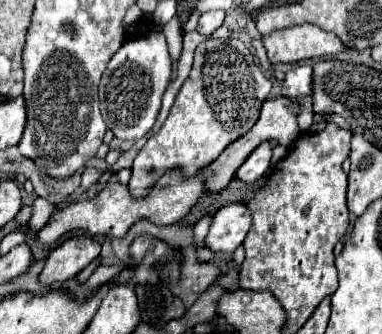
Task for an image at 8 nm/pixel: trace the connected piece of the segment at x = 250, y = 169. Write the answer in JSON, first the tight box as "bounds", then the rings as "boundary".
{"bounds":[236,141,272,183],"boundary":[[[264,141],[262,145],[258,145],[242,163],[242,167],[236,171],[238,179],[252,183],[256,181],[260,175],[264,175],[270,169],[270,157],[272,157],[272,143]]]}

